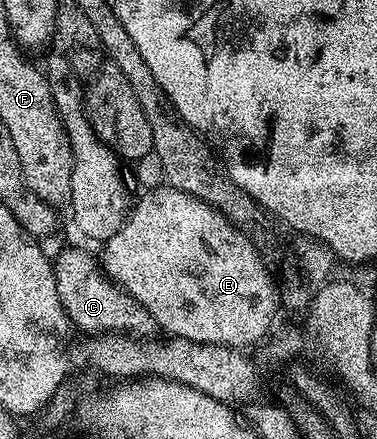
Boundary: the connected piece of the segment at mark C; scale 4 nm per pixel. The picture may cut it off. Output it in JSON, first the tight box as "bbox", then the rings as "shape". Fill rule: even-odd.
{"bbox":[54,252,152,338],"shape":[[[64,252],[54,260],[58,296],[68,321],[78,333],[104,338],[115,334],[120,338],[144,338],[152,324],[152,315],[133,299],[105,278],[101,265],[88,252]]]}

